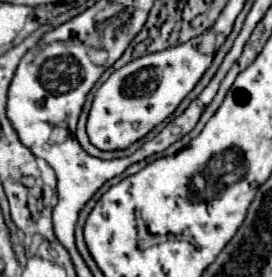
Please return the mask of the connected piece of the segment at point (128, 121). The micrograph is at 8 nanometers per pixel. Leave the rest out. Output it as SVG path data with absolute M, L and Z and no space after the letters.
M194 39L130 61L122 69L114 71L96 91L88 115L88 137L102 151L130 147L176 111L180 101L196 87L210 63L212 55L198 53Z

